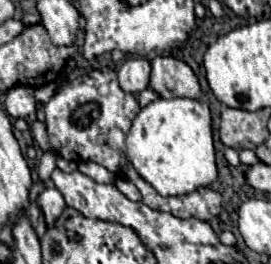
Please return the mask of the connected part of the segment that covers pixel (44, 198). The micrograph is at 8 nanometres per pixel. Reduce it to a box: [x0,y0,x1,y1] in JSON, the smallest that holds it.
[37,187,65,226]

